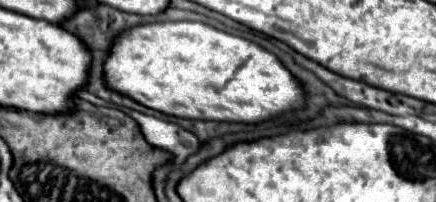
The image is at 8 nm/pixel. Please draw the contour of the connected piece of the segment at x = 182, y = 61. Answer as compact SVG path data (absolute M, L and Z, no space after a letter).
M153 22L123 32L111 46L111 54L105 62L105 76L113 90L177 118L257 124L305 108L305 84L295 78L273 52L203 22Z

